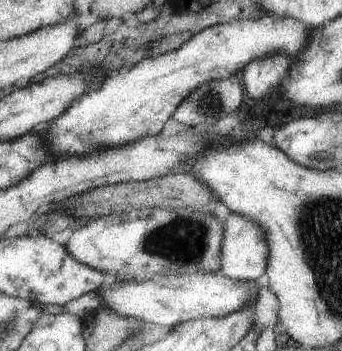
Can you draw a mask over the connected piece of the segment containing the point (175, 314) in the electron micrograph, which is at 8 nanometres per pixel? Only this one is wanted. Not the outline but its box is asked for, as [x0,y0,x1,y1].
[101,272,258,327]

